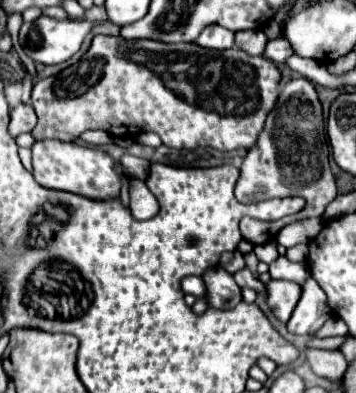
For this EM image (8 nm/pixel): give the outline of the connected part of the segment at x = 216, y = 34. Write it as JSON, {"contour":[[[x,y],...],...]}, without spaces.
{"contour":[[[208,26],[202,30],[196,44],[212,50],[228,50],[234,46],[234,32],[222,26]]]}

